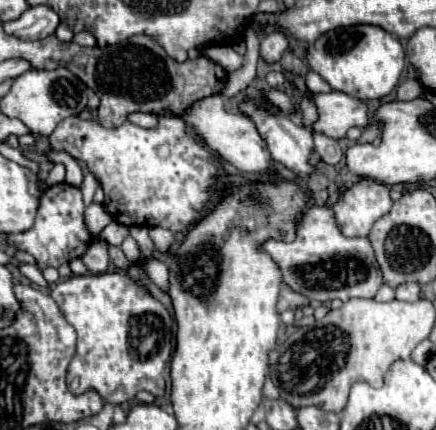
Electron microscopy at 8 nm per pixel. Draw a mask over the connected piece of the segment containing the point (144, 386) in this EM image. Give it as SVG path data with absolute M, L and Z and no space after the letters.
M122 271L82 275L60 281L52 293L66 321L78 333L76 355L68 367L70 393L98 391L104 403L126 403L138 391L164 395L164 369L172 357L172 317L136 279Z

